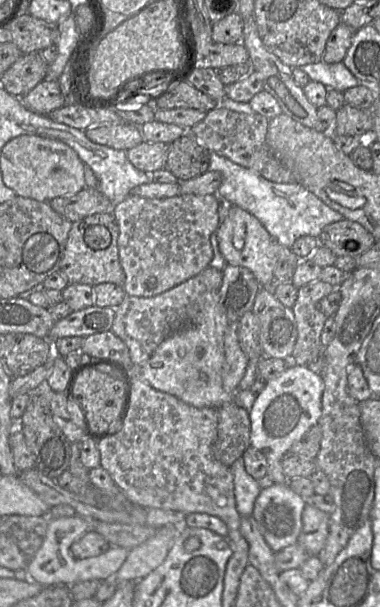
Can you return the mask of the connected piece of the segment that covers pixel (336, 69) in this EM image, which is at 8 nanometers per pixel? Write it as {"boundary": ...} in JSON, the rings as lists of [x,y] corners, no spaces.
{"boundary":[[[321,60],[299,68],[308,75],[310,81],[319,82],[328,89],[343,92],[360,84],[342,62],[326,63]]]}

